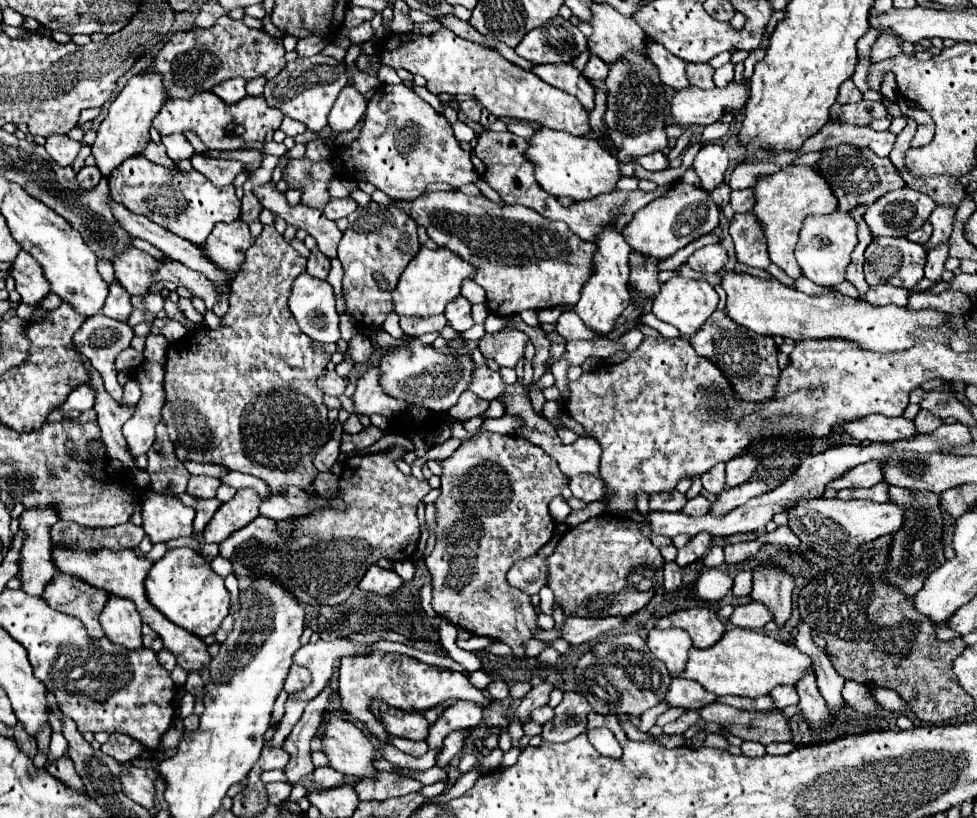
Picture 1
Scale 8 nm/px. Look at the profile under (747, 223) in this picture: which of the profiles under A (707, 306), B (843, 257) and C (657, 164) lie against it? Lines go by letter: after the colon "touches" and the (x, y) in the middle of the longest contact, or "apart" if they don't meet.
A: apart
B: apart
C: apart

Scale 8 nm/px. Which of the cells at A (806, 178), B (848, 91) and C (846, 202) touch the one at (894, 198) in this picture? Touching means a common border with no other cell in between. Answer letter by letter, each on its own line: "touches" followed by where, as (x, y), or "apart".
A: apart
B: apart
C: touches (888, 192)

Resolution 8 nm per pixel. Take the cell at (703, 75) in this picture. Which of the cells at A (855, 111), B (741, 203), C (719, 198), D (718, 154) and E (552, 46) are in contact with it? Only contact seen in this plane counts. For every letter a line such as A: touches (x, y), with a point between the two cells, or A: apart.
A: apart
B: apart
C: apart
D: apart
E: apart

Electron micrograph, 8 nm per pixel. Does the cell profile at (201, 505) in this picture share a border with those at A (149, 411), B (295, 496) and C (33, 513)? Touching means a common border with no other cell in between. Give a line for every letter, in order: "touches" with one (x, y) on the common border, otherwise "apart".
A: apart
B: apart
C: apart

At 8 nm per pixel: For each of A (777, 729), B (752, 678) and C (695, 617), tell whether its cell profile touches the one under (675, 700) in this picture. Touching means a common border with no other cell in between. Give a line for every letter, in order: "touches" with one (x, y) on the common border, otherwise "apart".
A: touches (708, 704)
B: touches (700, 685)
C: apart

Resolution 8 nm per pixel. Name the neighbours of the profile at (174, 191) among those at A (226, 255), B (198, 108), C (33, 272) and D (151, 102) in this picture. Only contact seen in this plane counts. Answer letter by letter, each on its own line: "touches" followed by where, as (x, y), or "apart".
A: touches (215, 225)
B: apart
C: apart
D: touches (122, 162)

